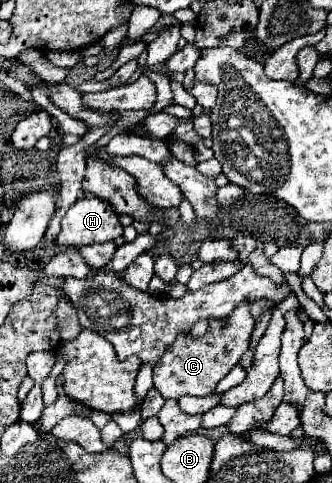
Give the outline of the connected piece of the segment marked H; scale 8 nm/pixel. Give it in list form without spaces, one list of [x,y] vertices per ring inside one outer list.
[[[98,198],[76,200],[62,218],[62,230],[56,238],[60,246],[82,246],[108,242],[122,236],[118,214],[112,206]]]

